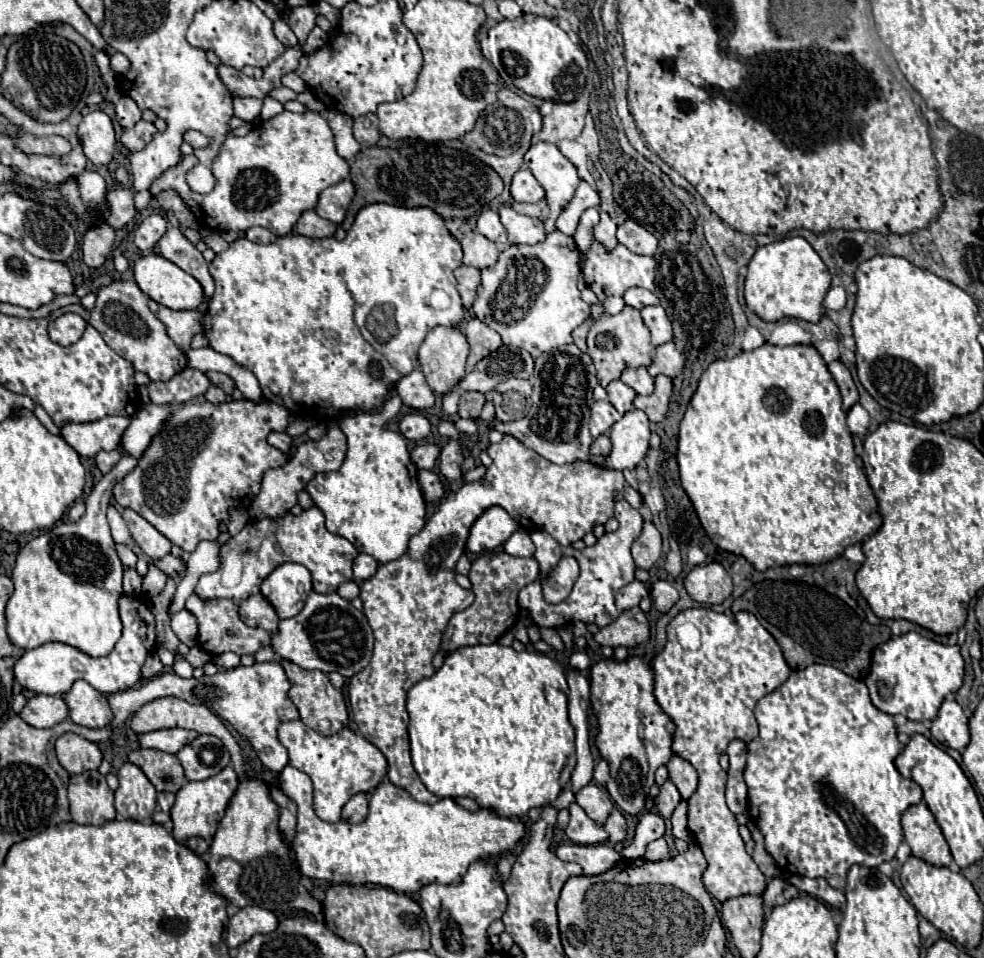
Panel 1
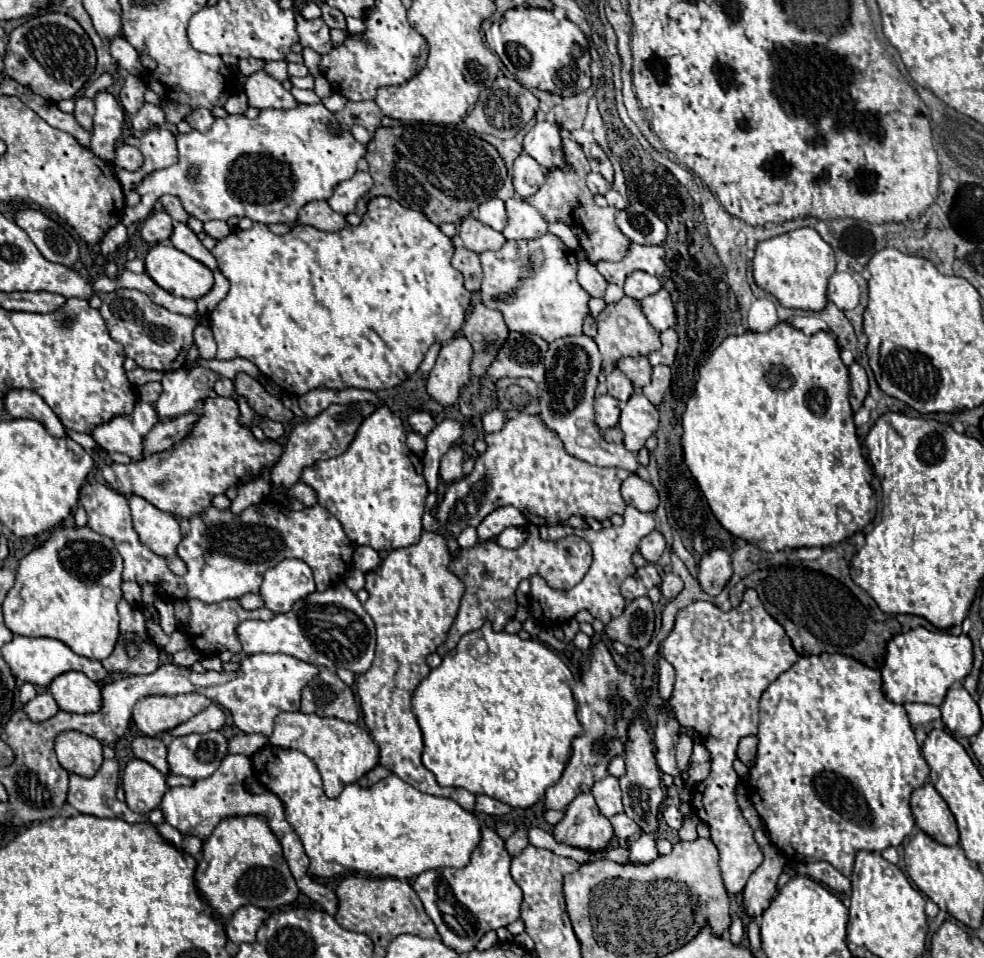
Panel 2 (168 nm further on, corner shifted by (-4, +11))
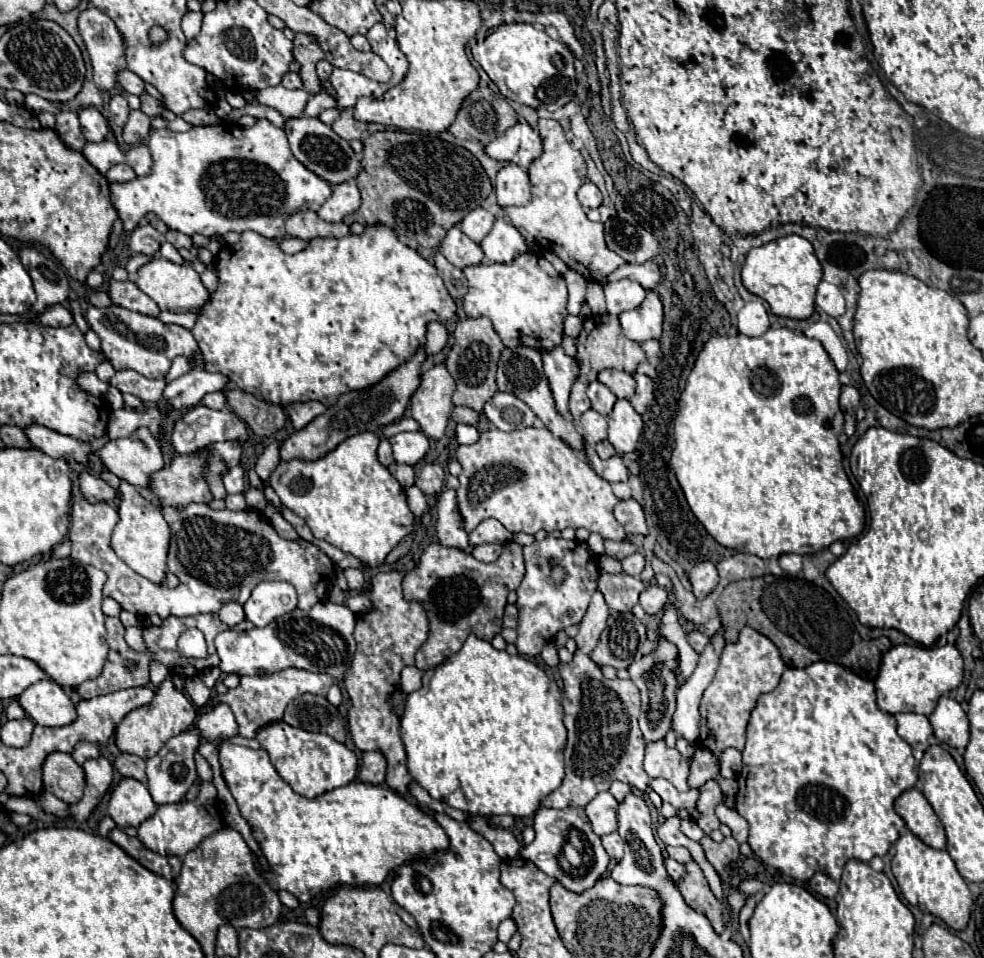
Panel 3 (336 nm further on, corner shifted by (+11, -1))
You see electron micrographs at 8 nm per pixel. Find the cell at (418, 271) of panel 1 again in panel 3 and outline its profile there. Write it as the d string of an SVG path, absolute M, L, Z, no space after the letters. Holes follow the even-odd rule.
M385 223L367 225L363 235L347 235L347 237L341 237L341 239L311 239L311 243L295 255L283 253L275 239L267 239L267 237L255 233L255 231L245 231L245 233L241 233L241 239L235 245L223 245L221 247L213 267L215 267L217 277L219 277L219 287L217 287L215 295L209 299L209 303L203 305L199 319L197 319L195 327L191 329L193 337L199 343L201 353L205 353L205 371L223 373L239 389L249 391L253 395L259 395L265 401L269 399L275 405L317 399L325 407L331 407L337 401L339 395L343 395L347 391L371 387L371 385L379 383L389 373L389 369L397 369L399 365L409 361L417 353L419 347L425 347L427 325L431 321L439 321L439 323L445 325L449 319L455 317L455 301L447 293L441 277L435 271L435 265L429 263L427 259L423 259L409 245L401 243L397 233L393 231L393 227L389 227Z

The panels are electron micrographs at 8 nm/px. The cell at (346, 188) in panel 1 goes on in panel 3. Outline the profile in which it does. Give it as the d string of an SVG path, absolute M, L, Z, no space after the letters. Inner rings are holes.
M345 181L333 187L333 195L323 203L317 215L327 223L339 223L345 215L357 211L361 205L359 189L353 181Z

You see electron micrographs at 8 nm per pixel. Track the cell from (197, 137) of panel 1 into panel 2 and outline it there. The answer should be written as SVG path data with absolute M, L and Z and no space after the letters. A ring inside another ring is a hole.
M300 105L296 109L262 109L256 119L248 119L246 115L228 115L224 119L216 119L212 127L204 133L192 129L190 133L176 133L178 145L178 163L160 171L148 173L138 185L136 193L142 197L136 207L126 207L122 215L122 223L130 225L142 221L150 215L154 203L162 195L174 195L182 201L186 213L190 217L200 219L202 223L228 217L248 217L258 223L288 223L294 225L298 211L316 199L332 197L338 183L352 179L356 173L356 163L364 157L366 147L360 145L348 129L342 133L328 131L328 125L334 129L340 127L336 115L330 113L324 105ZM198 169L198 179L190 179L188 171Z

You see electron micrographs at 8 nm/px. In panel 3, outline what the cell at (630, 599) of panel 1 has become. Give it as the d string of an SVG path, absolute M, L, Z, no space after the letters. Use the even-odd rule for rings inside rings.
M601 573L599 577L599 591L607 601L607 607L619 613L631 611L631 607L639 601L639 595L645 587L647 585L639 577L627 573L619 573L619 575Z

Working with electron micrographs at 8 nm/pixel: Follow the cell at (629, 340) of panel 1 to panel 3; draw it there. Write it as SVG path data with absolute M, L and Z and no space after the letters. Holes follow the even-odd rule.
M605 313L605 315L593 315L585 319L583 331L577 337L577 355L575 355L579 367L581 367L581 377L587 381L595 381L597 373L603 369L621 369L627 373L635 373L637 365L645 361L645 351L641 349L639 343L631 341L625 337L619 317Z

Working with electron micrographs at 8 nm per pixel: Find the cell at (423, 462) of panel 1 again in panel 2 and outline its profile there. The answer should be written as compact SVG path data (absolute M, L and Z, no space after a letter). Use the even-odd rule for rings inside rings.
M408 431L408 433L406 433L406 445L408 445L408 449L412 449L414 453L416 453L416 451L424 451L424 449L426 449L424 437L420 437L420 435L418 435L418 433L414 433L414 431Z

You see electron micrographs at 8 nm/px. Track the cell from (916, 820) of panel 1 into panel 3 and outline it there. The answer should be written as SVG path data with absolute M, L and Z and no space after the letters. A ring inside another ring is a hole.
M919 789L901 793L895 801L895 811L915 837L933 849L945 849L943 825Z

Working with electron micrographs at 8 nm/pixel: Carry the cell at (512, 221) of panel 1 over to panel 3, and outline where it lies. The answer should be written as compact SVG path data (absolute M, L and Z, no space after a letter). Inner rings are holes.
M503 217L493 223L491 233L481 241L481 249L491 263L509 263L527 251L523 235Z

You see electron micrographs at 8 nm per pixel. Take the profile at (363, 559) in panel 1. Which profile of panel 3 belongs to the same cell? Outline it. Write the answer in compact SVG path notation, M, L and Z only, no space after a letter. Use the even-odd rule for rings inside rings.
M345 569L343 575L345 575L351 591L363 591L365 589L365 575L361 569Z

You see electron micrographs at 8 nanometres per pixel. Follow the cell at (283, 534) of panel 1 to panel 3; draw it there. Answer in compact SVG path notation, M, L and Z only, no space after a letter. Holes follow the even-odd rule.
M85 497L75 499L71 507L71 527L69 527L69 539L71 539L71 557L85 561L97 569L103 569L107 573L107 583L103 587L105 597L113 597L125 611L137 613L141 617L157 613L161 619L173 615L173 617L189 617L199 613L219 613L225 601L237 601L245 603L249 599L251 589L259 581L275 579L275 581L289 581L295 585L299 595L299 609L309 611L317 601L323 601L327 597L327 587L335 575L333 561L313 543L303 539L283 539L277 535L277 531L269 525L269 521L253 511L213 511L209 505L193 503L179 511L179 519L171 525L171 545L169 545L169 571L179 577L179 585L175 589L169 589L165 585L157 585L139 573L135 573L131 567L127 567L113 551L111 547L111 533L117 523L117 511L107 503L91 503Z

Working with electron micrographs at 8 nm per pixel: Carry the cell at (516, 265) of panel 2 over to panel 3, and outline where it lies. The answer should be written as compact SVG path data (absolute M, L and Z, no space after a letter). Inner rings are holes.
M527 251L519 255L511 263L479 263L463 269L467 281L469 281L469 291L463 299L463 307L467 317L489 317L493 323L493 329L501 337L501 341L507 347L531 347L537 351L549 351L553 347L561 345L563 339L563 321L569 315L567 313L567 287L561 277L561 273L555 271L555 267L539 253Z

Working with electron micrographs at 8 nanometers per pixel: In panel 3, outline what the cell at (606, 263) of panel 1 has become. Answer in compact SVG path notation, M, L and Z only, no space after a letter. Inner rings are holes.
M645 261L641 265L631 265L631 263L623 263L621 267L617 267L611 275L607 275L603 281L599 281L603 287L609 281L619 281L619 279L631 279L637 281L641 287L645 289L653 289L659 283L659 267L653 261Z

